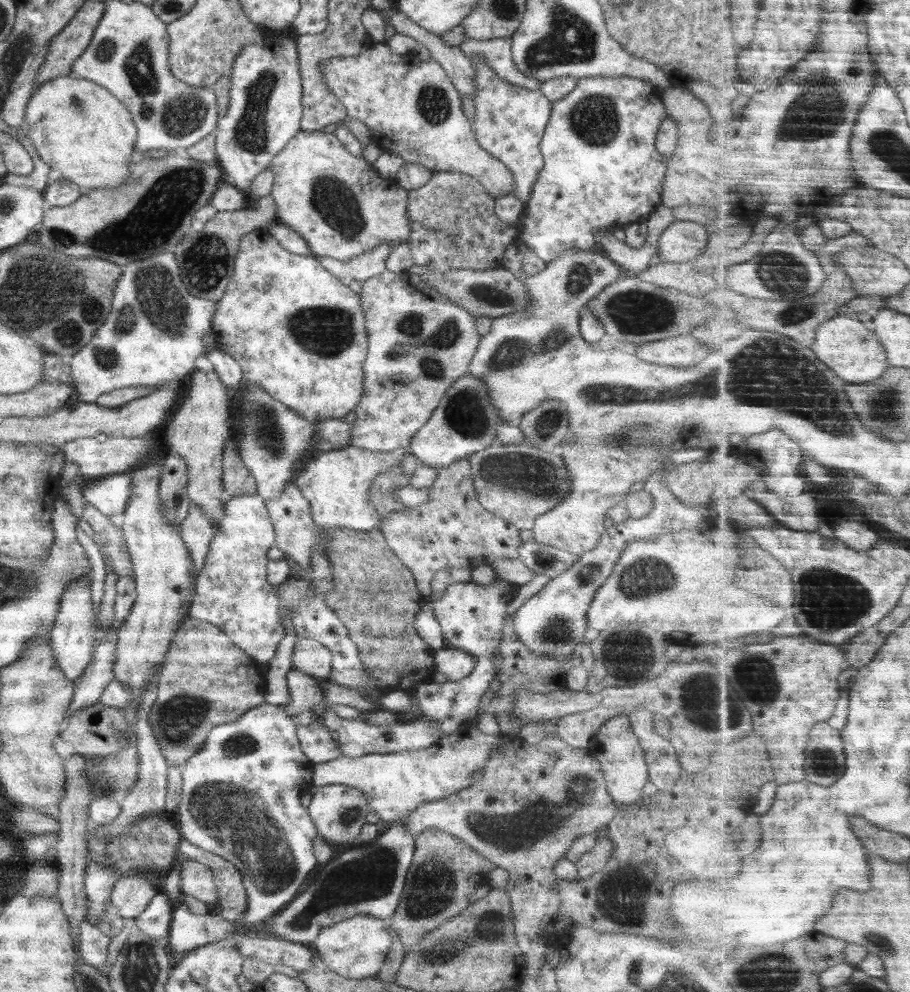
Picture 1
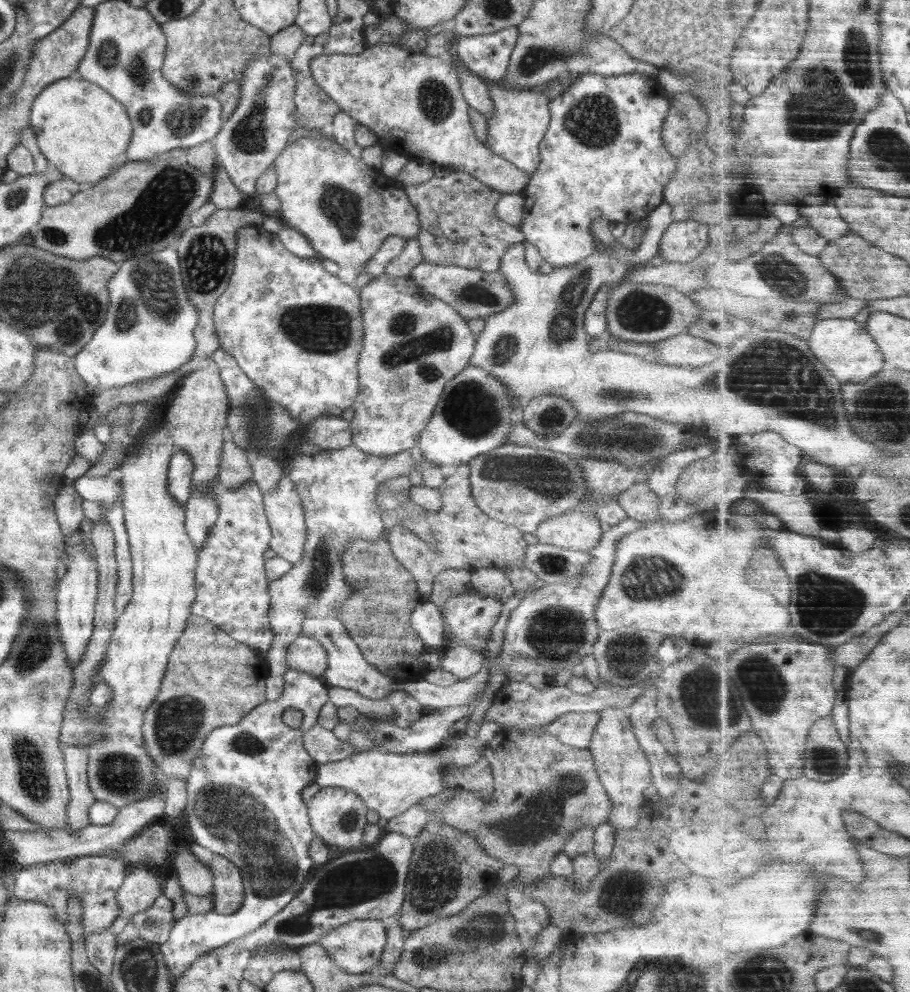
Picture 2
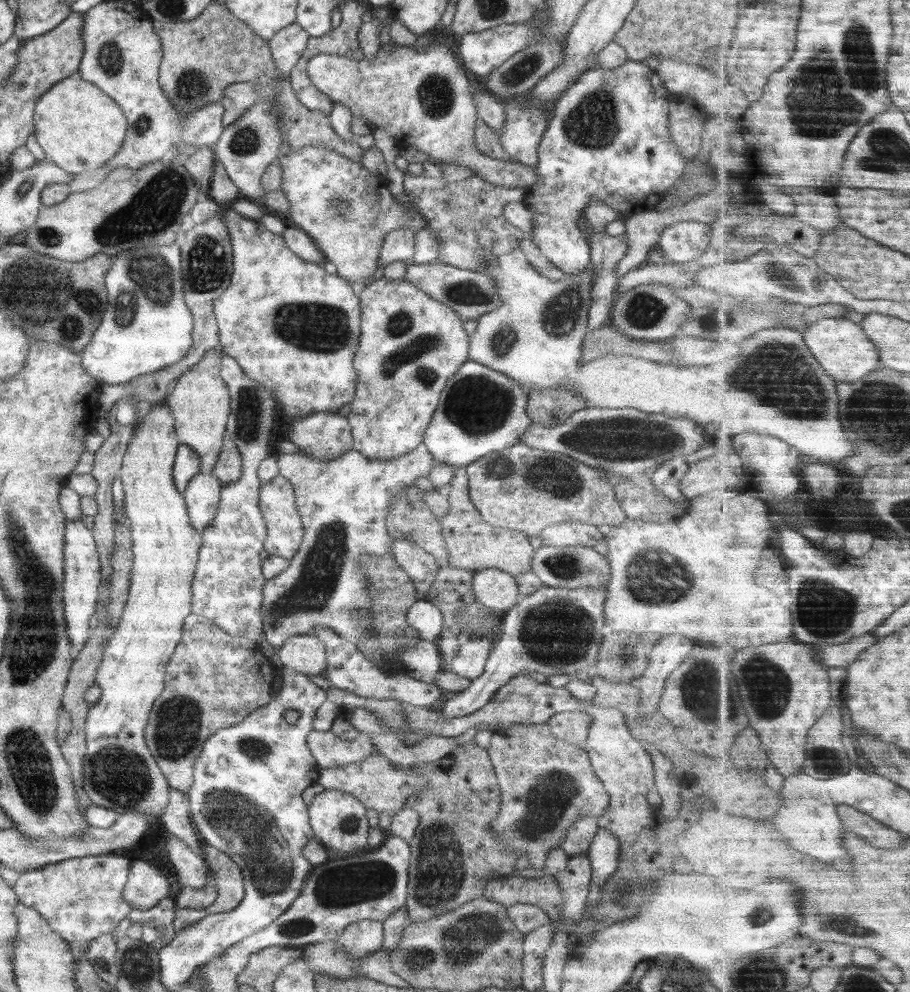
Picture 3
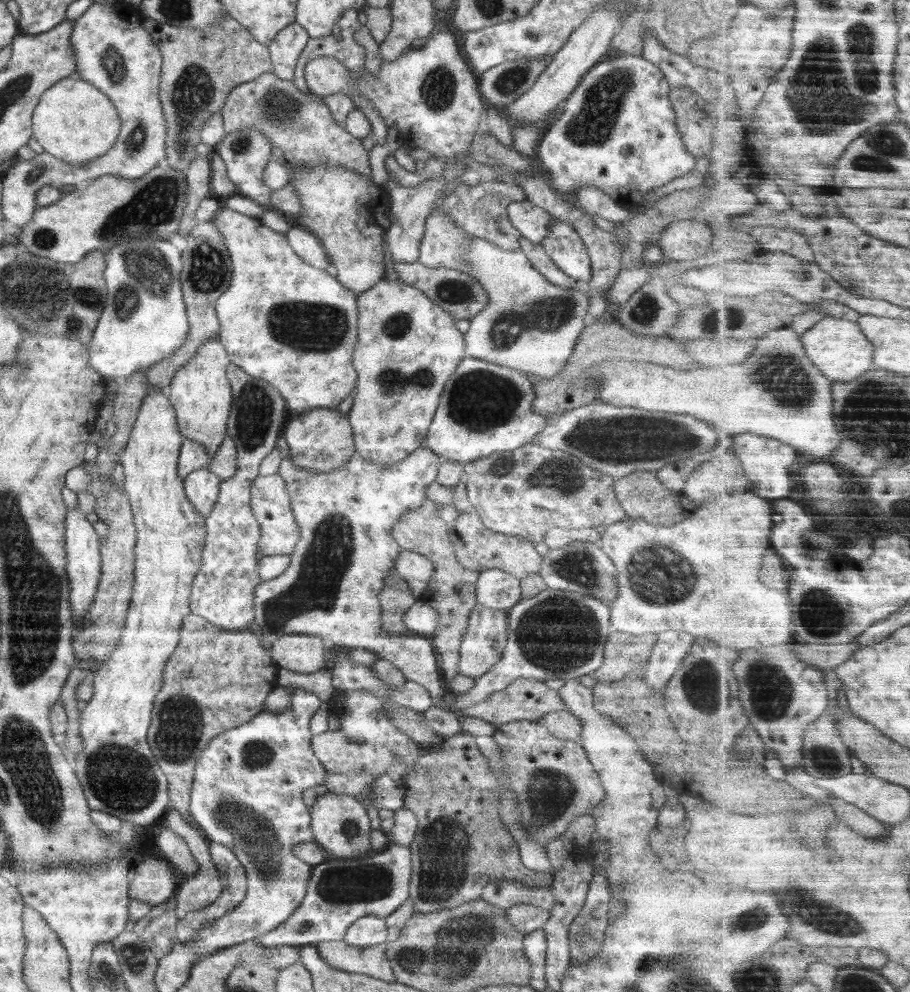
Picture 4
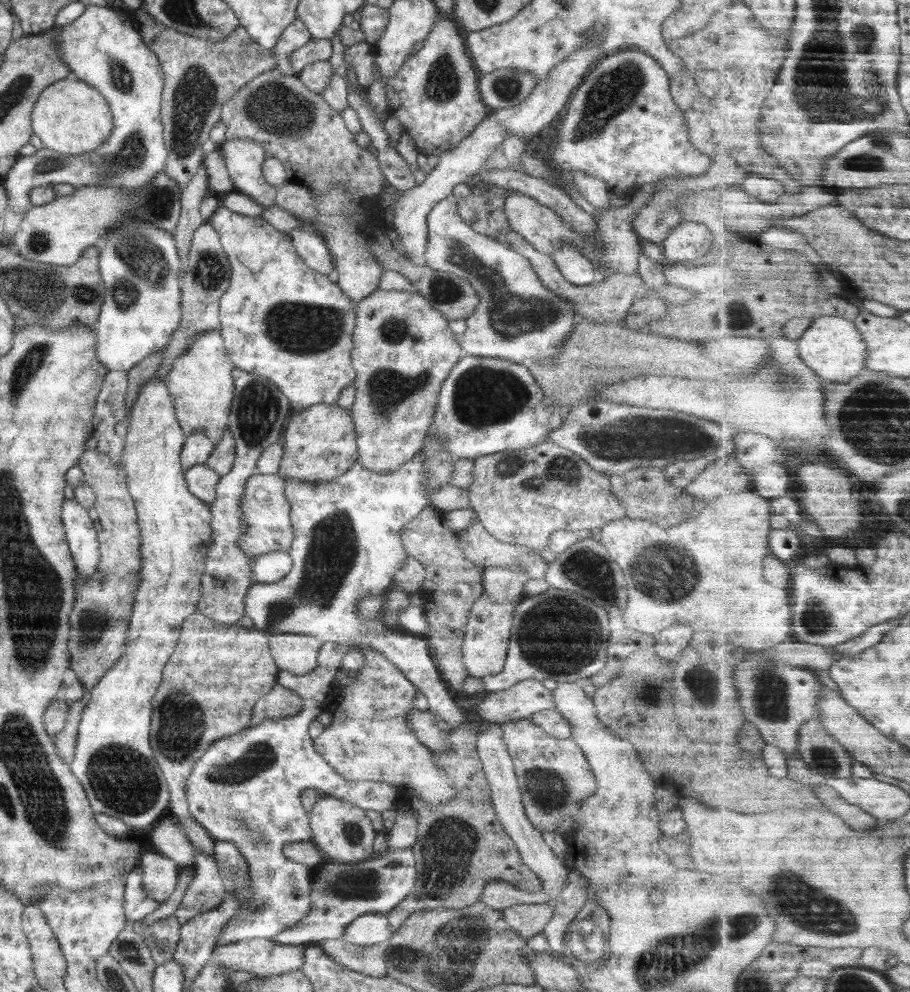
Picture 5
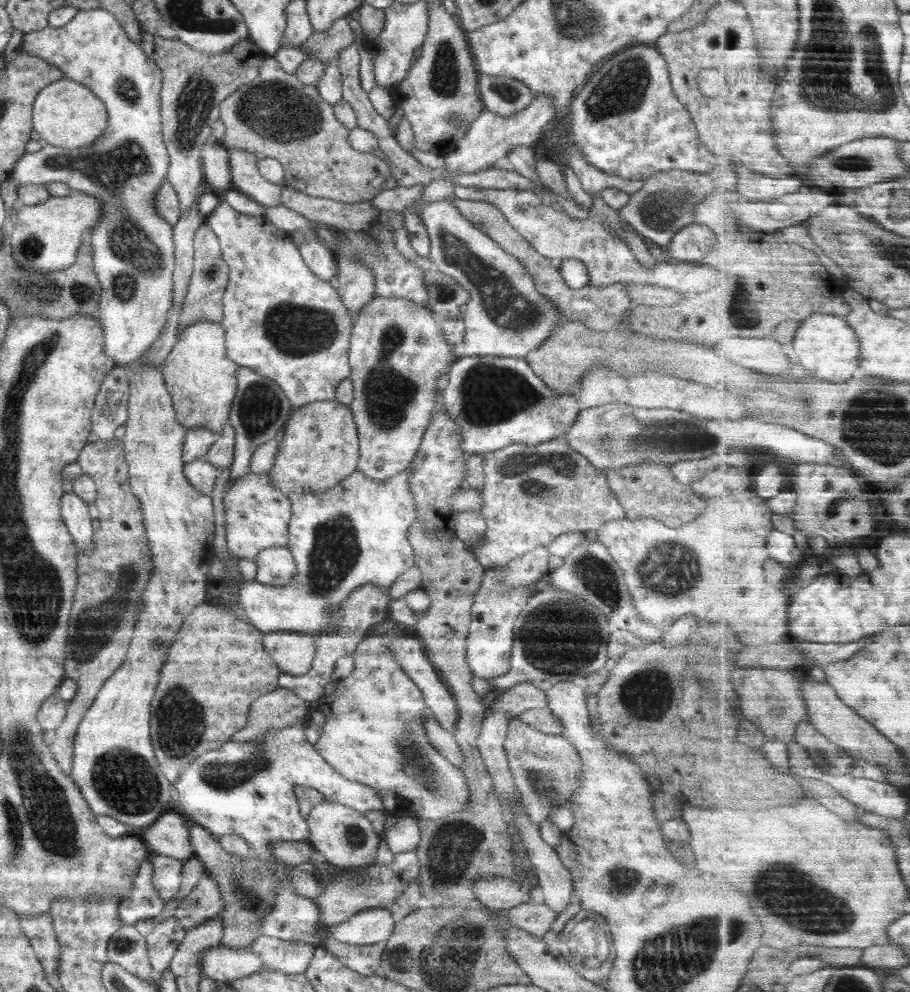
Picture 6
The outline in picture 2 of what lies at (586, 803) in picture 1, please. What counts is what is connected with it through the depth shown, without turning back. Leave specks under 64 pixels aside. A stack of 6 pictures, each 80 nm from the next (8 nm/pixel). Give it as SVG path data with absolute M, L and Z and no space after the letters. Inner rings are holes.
M504 727L486 743L483 756L493 774L494 792L485 802L477 792L463 790L445 806L431 814L416 803L406 812L388 819L385 832L396 832L410 838L418 836L432 817L466 833L486 851L504 864L520 868L518 876L507 890L509 912L525 950L533 947L536 935L550 925L547 908L523 892L526 885L538 884L552 876L549 864L555 854L562 853L569 834L580 827L596 828L608 822L612 803L600 782L589 749L574 748L541 728L518 730Z

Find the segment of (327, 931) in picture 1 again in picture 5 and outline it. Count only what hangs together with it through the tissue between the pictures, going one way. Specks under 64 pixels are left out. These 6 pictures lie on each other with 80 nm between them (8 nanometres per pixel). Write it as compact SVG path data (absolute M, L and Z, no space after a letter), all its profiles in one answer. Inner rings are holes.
M366 913L357 916L346 926L343 939L358 946L372 946L388 943L392 933L387 915Z

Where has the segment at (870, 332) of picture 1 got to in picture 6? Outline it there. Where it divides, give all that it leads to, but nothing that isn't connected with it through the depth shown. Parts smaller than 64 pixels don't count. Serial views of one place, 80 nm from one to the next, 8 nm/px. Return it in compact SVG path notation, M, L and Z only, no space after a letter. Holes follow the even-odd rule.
M826 313L805 318L790 348L798 362L809 370L810 376L814 376L812 379L815 380L846 382L861 368L863 359L863 343L859 339L859 333L852 328L850 320Z

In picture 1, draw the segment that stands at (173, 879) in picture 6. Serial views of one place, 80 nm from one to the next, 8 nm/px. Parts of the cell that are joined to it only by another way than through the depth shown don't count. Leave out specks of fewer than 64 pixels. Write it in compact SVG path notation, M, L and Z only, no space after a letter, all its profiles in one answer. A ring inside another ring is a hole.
M134 875L120 878L112 889L111 905L115 906L122 918L135 919L156 893L155 885L147 878Z

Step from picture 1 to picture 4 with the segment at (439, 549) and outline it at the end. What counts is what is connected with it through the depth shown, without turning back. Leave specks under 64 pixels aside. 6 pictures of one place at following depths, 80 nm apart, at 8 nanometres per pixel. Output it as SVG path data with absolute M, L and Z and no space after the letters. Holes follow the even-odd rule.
M461 478L461 481L452 489L454 497L452 506L457 508L459 515L456 522L449 526L449 537L454 547L456 558L463 567L478 572L489 568L499 568L519 579L540 574L543 556L536 551L535 545L531 540L521 536L506 536L486 528L482 524L476 509L468 500L464 478ZM401 550L395 566L399 575L409 584L412 595L420 599L431 579L432 563L423 554Z

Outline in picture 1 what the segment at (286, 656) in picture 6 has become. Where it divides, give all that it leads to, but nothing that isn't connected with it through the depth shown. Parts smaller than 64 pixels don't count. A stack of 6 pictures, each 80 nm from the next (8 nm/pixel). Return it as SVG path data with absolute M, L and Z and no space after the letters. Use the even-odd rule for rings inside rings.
M300 637L293 646L292 667L317 680L326 679L332 671L332 652L320 641Z

